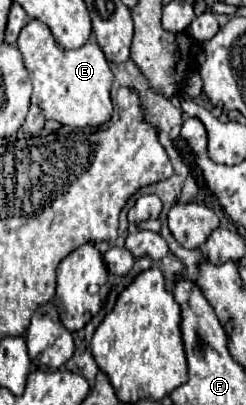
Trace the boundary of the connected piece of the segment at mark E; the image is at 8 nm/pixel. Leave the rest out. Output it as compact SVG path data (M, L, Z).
M31 20L21 30L17 48L23 54L25 68L33 82L33 98L47 120L57 120L71 128L95 128L111 118L113 106L109 92L113 72L95 38L89 38L89 42L77 50L63 50L55 44L51 30L43 22Z

